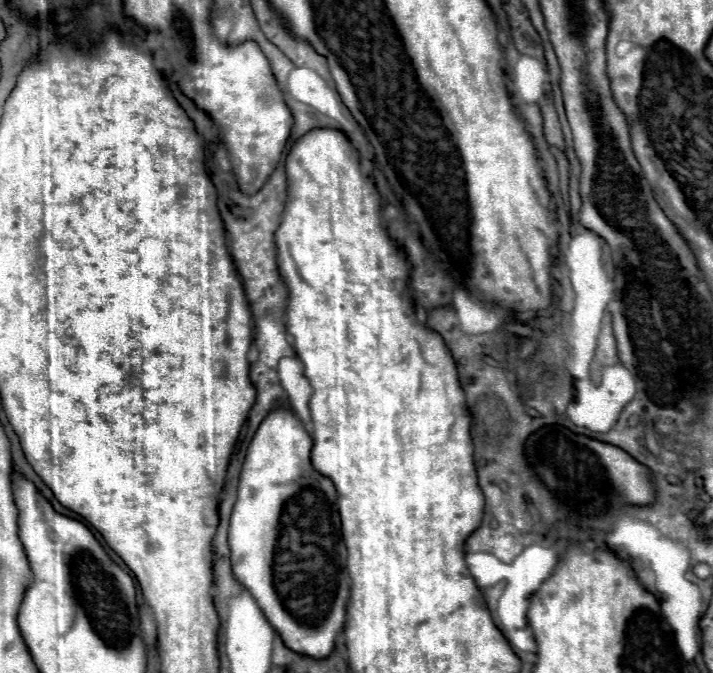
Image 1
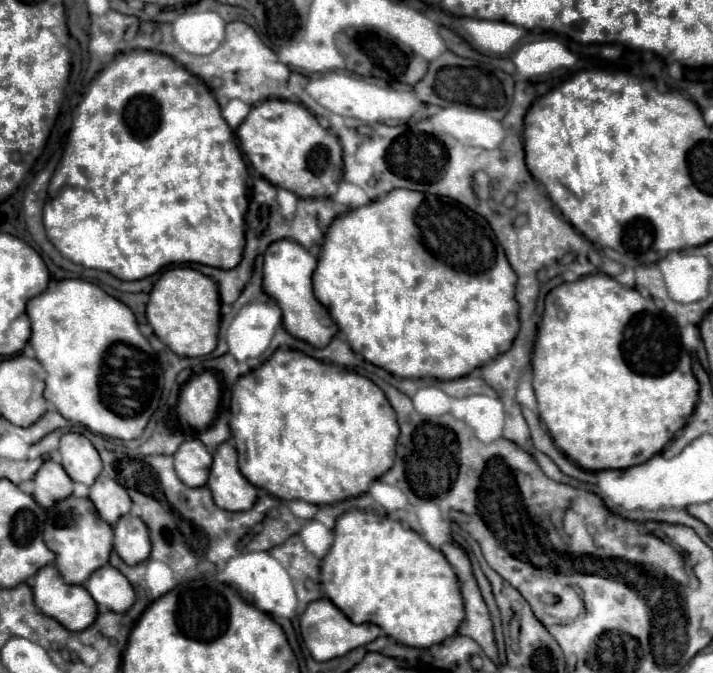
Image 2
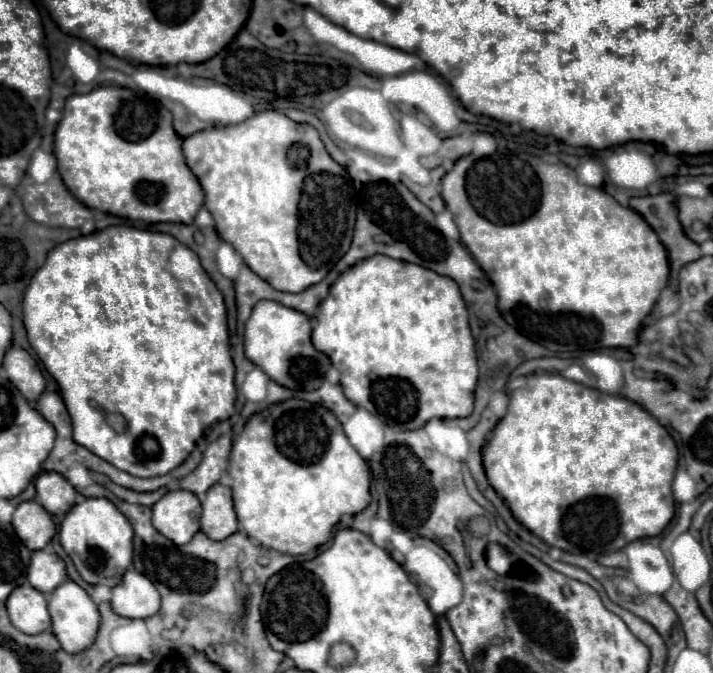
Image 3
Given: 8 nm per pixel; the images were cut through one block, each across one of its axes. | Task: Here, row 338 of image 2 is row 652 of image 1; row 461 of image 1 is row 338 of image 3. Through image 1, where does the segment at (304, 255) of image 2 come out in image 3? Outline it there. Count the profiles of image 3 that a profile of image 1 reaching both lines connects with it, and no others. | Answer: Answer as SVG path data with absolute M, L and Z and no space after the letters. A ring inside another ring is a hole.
M260 300L254 306L254 312L246 322L244 350L250 362L262 368L274 382L292 390L316 390L330 370L328 356L318 352L310 342L308 316L272 300Z

